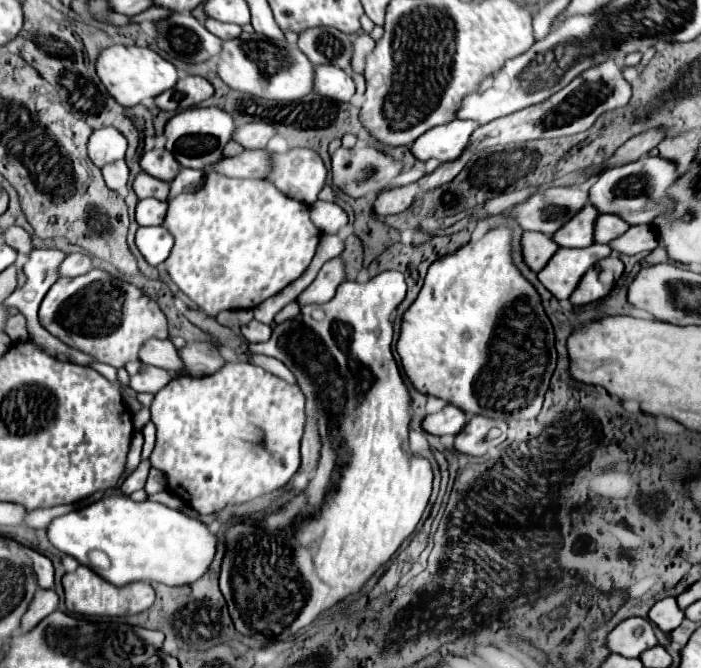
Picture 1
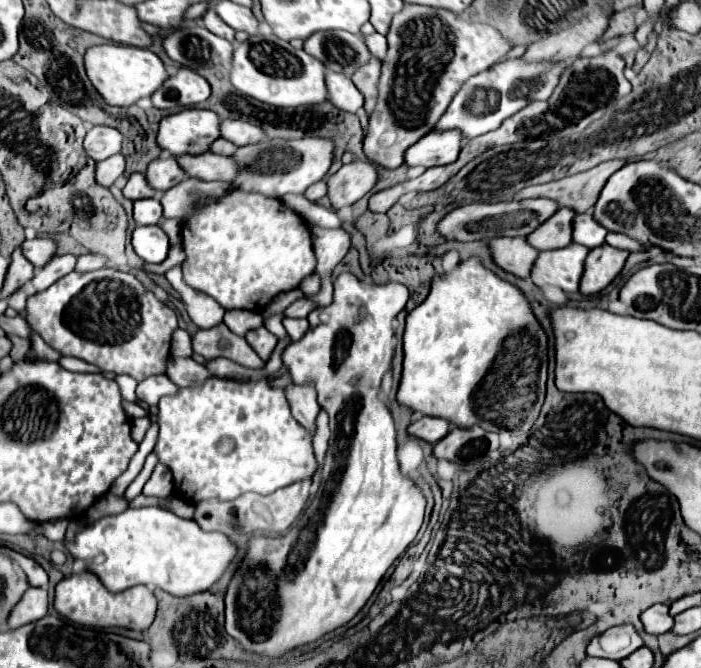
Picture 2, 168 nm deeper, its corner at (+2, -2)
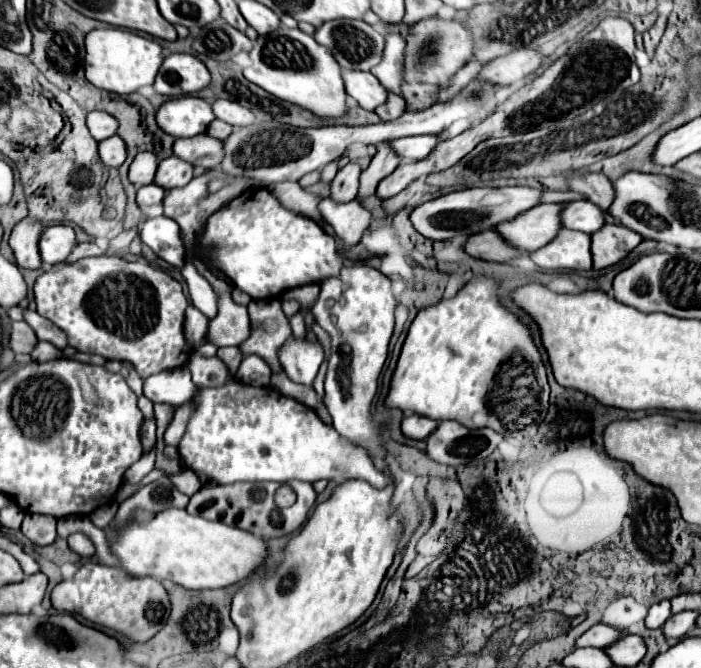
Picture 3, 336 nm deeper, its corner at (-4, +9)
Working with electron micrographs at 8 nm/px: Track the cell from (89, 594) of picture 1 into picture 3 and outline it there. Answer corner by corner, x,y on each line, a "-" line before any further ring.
85,563
79,571
55,585
51,593
53,607
65,613
77,613
91,623
121,631
131,641
147,641
151,639
169,617
169,599
163,585
153,577
127,577
119,567
107,567
99,563

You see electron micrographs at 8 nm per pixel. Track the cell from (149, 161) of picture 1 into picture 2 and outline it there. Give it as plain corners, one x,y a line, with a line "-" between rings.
157,158
149,164
145,176
147,176
147,182
153,190
165,192
167,188
173,188
173,184
179,184
185,178
185,172
175,162
175,158
169,158
169,160

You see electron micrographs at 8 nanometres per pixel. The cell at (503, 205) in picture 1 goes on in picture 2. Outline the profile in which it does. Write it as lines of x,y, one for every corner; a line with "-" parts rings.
609,160
609,162
603,162
595,168
591,168
591,170
573,174
573,176
567,176
567,178
561,178
555,182
523,188
521,192
515,194
515,198
517,200
549,198
549,200
557,200
561,206
573,208
577,214
583,214
593,208
607,178
613,172
617,172
623,164
625,164
625,160

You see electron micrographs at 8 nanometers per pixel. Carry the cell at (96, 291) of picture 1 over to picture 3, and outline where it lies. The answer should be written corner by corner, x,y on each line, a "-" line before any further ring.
99,255
77,261
75,265
55,265
51,271
37,277
35,287
37,311
49,319
53,325
65,331
67,343
81,353
95,353
105,359
129,361
135,365
137,373
147,379
153,373
163,369
183,367
189,361
191,347
183,337
183,319
189,305
183,295
181,285
163,273
161,269
151,267
147,261
125,261
115,255

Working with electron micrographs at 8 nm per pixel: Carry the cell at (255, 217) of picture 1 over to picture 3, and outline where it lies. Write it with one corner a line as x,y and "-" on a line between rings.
261,187
247,189
243,195
215,211
207,219
207,225
199,237
199,245
205,249
211,265
221,271
233,283
233,287
245,291
253,299
271,299
287,289
335,277
343,267
343,259
337,257
335,239
327,235
319,223
285,209
267,189

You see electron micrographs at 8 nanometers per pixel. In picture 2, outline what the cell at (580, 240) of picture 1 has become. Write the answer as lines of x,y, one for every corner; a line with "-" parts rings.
559,208
537,232
527,236
527,242
541,250
555,250
555,248
565,248
571,242
571,222
573,222
575,212
571,208

